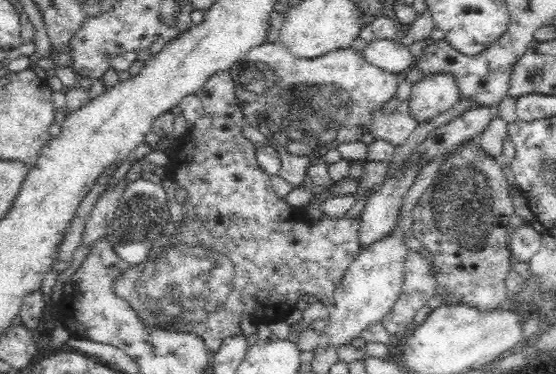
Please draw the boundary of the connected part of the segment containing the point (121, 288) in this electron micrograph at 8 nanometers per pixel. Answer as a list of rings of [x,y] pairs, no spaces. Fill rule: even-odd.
[[[229,71],[214,73],[195,95],[202,103],[202,116],[193,124],[193,128],[180,138],[179,149],[177,149],[174,157],[169,159],[173,167],[169,169],[168,177],[178,184],[178,189],[182,188],[186,192],[185,200],[180,202],[183,215],[178,223],[178,228],[175,234],[162,234],[156,238],[154,243],[151,244],[147,260],[141,264],[130,265],[125,272],[122,272],[122,275],[113,284],[113,293],[130,303],[133,312],[141,318],[144,326],[149,331],[155,326],[163,326],[168,330],[184,330],[187,333],[194,333],[194,335],[201,337],[206,350],[213,354],[220,348],[224,339],[238,335],[244,336],[241,328],[241,317],[243,315],[246,315],[254,325],[260,323],[269,326],[278,321],[286,321],[292,316],[297,306],[296,303],[303,300],[303,295],[315,296],[319,302],[327,307],[332,305],[334,290],[338,287],[338,284],[341,284],[350,264],[360,256],[361,249],[358,238],[361,219],[360,216],[350,217],[347,213],[343,218],[331,219],[324,213],[320,220],[312,221],[305,212],[291,207],[284,197],[280,197],[274,192],[270,179],[271,175],[266,174],[257,161],[257,147],[242,134],[244,126],[250,126],[250,124],[245,120],[243,109],[239,105],[235,82]]]

